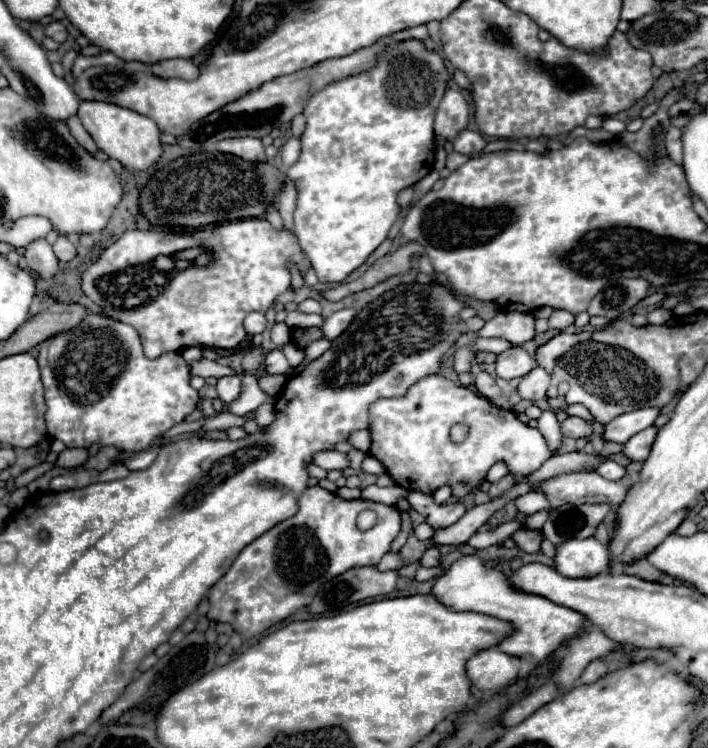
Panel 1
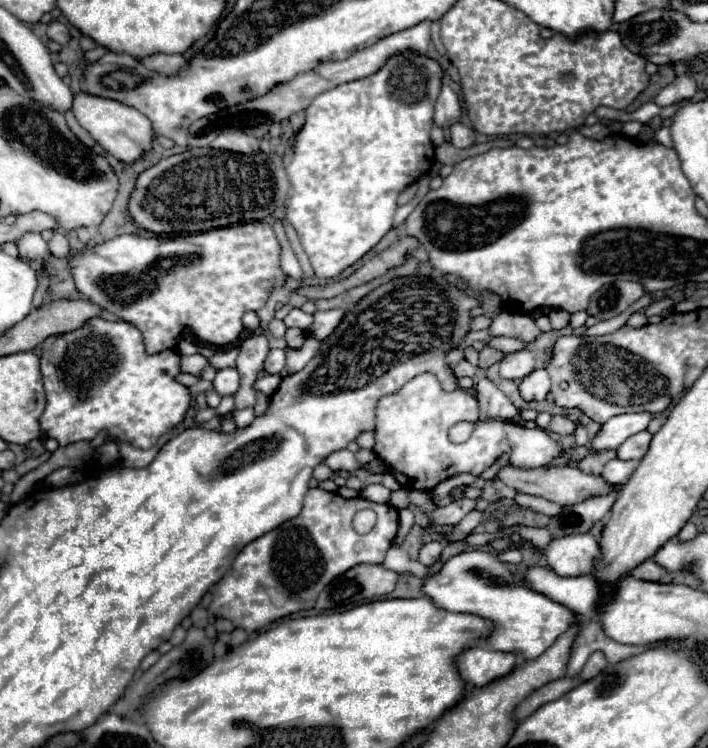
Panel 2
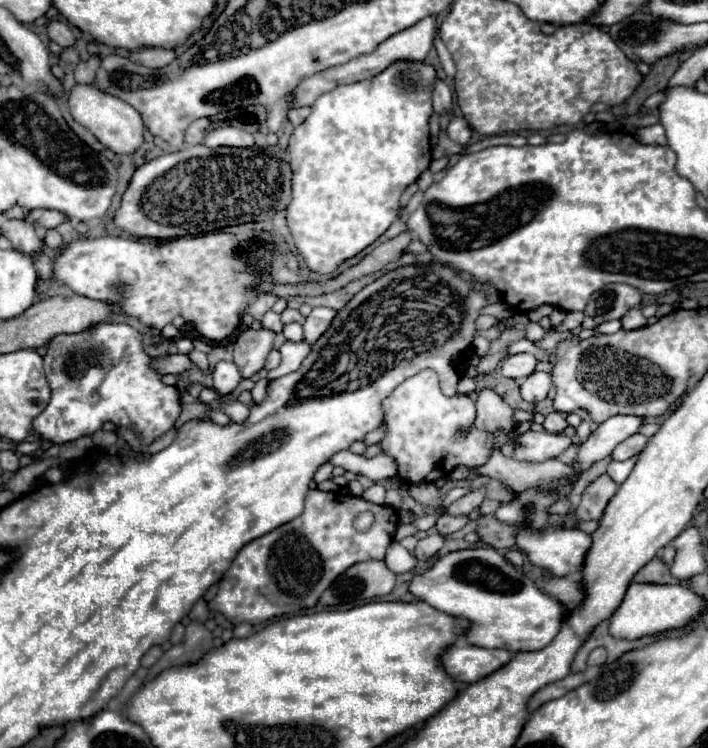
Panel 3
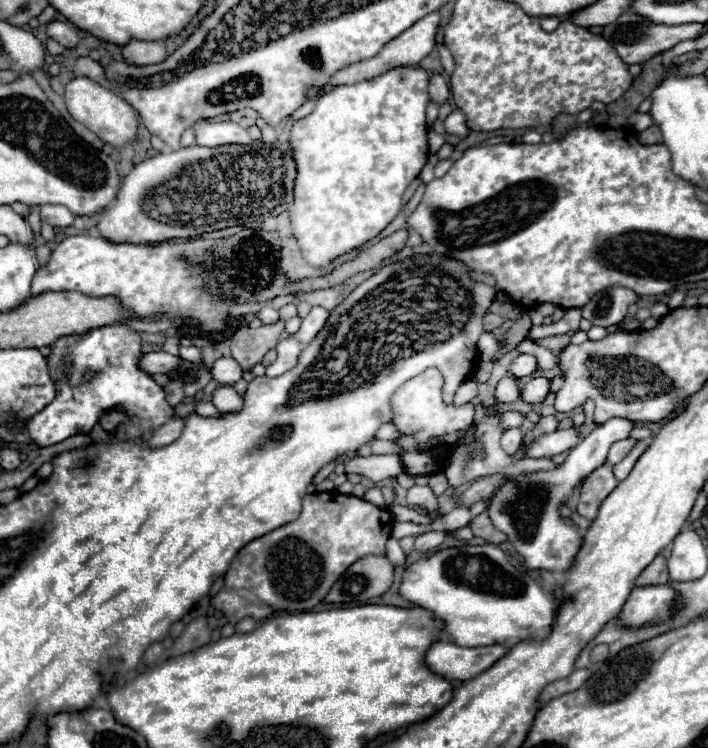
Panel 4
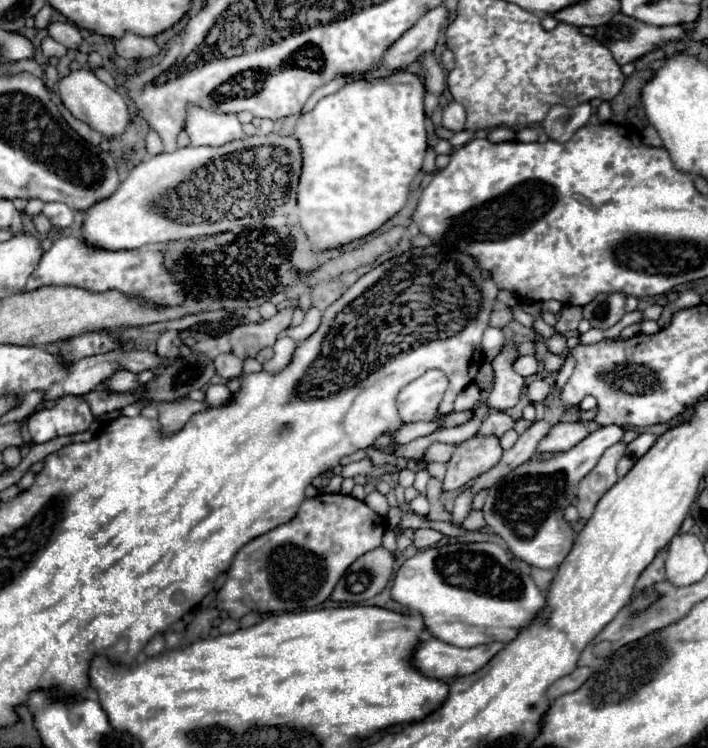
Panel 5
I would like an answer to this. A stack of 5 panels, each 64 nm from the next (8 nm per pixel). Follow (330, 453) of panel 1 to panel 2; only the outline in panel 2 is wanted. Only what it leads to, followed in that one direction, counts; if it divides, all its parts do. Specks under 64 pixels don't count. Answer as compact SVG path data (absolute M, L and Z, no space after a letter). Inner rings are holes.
M336 450L336 452L332 452L332 454L328 454L324 460L322 460L322 464L326 464L330 470L346 470L346 472L354 472L356 468L360 468L358 466L358 462L356 462L356 458L354 458L354 454L350 452L350 450Z

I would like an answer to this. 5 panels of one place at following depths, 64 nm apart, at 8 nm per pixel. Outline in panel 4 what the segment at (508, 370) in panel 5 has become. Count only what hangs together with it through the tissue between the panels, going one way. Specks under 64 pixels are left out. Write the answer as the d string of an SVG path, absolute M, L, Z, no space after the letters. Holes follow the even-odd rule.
M506 376L506 378L502 378L502 380L498 382L498 386L496 386L496 402L498 402L498 404L502 404L502 402L512 402L512 400L516 400L518 396L520 396L520 390L518 390L516 378Z

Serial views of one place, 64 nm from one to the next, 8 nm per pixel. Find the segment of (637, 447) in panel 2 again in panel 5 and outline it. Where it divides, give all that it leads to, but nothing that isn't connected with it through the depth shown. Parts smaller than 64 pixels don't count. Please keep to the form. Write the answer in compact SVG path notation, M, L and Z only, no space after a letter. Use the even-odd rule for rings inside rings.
M624 442L610 446L604 452L604 456L600 458L600 462L596 464L596 468L580 480L580 484L578 484L578 514L580 514L580 518L590 520L598 500L618 482L616 464L624 456L624 448L626 448Z

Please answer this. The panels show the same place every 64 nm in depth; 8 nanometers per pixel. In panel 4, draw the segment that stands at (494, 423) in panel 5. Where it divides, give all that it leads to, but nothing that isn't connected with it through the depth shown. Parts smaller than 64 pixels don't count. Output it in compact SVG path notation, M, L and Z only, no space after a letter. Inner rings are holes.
M504 412L504 414L500 414L500 422L502 422L502 426L504 428L518 428L522 422L524 422L524 414L520 414L520 412Z

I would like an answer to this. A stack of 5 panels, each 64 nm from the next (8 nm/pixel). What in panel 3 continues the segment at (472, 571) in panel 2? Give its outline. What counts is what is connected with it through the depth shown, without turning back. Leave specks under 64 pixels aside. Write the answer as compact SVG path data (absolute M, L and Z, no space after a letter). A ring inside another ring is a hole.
M490 546L450 552L438 558L430 570L426 570L422 576L414 576L410 584L410 592L416 598L426 600L430 606L434 606L440 612L468 618L472 622L472 628L466 632L466 638L470 644L476 644L482 648L508 648L514 654L516 652L538 652L546 648L554 640L554 636L560 632L562 620L566 616L566 610L558 600L554 600L552 596L536 588L534 580L518 572L510 562L504 560L502 552Z

